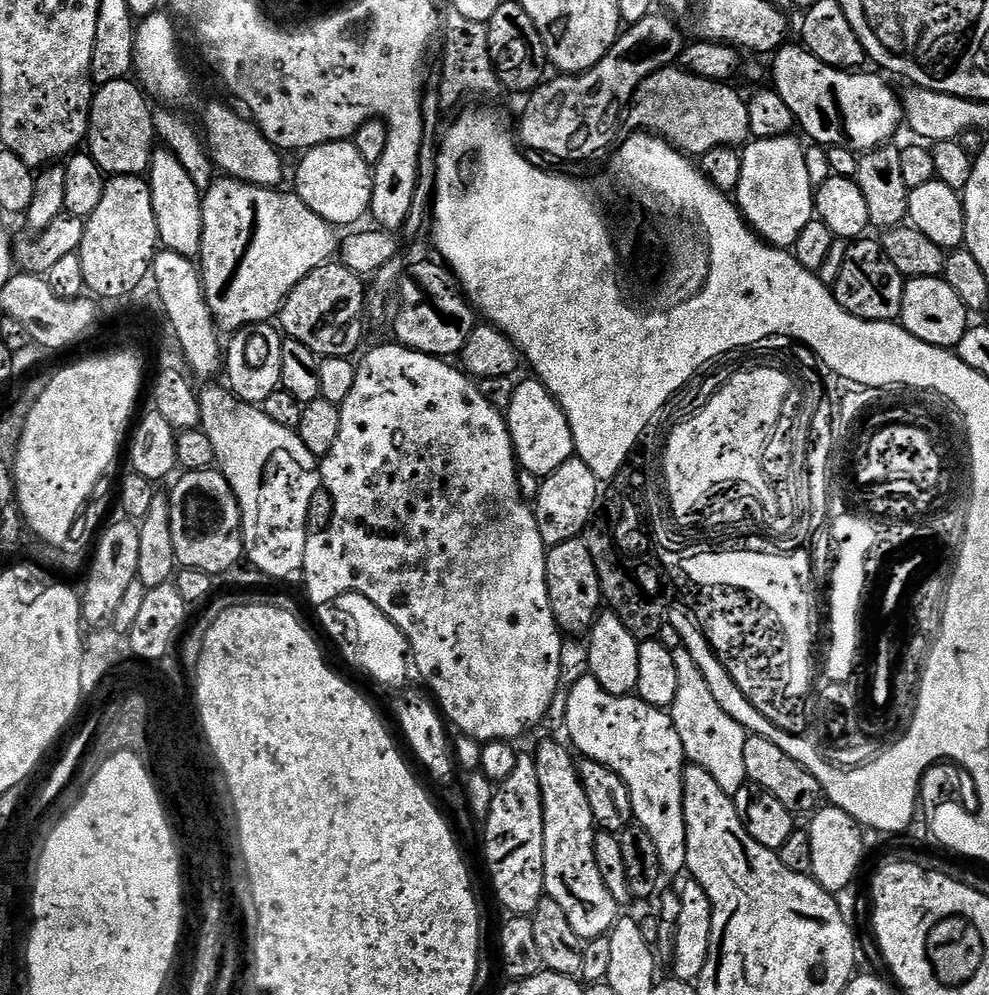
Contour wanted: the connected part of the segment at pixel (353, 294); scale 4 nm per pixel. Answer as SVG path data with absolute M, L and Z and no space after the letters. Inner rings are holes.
M323 264L306 274L306 278L302 278L302 282L298 282L298 286L294 286L291 294L284 299L278 317L279 327L287 339L310 346L316 356L351 357L352 352L361 351L360 343L364 340L365 293L365 281L345 264Z

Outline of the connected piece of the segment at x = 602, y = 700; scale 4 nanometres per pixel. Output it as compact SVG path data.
M591 674L571 685L566 695L566 736L572 739L571 747L581 757L602 762L602 766L610 766L632 795L634 806L634 820L639 827L654 838L654 846L658 846L658 862L661 873L665 877L683 873L688 867L686 862L686 842L690 837L686 834L686 814L684 813L684 769L686 757L682 738L678 738L678 730L674 726L671 715L665 709L655 708L641 700L639 696L615 696L606 694L602 686Z

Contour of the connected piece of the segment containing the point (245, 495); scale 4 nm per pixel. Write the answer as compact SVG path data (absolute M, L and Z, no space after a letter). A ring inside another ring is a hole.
M204 386L199 389L200 409L202 410L202 418L200 423L204 432L210 438L210 443L214 445L214 454L216 455L215 467L224 475L226 482L230 482L230 486L234 490L234 494L238 498L238 506L242 514L242 530L244 531L244 554L247 563L252 563L258 571L264 576L269 576L272 580L288 580L292 575L303 573L304 559L306 558L306 542L310 535L310 527L308 528L308 515L312 512L312 503L316 500L316 491L321 491L320 470L318 467L318 458L306 449L300 438L299 431L287 428L286 426L278 426L278 422L274 422L271 418L266 418L263 407L247 404L242 402L227 387L208 388L212 386Z

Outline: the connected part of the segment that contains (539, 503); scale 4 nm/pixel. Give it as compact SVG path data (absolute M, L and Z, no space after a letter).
M573 458L562 462L562 466L554 470L554 474L543 477L539 484L540 489L536 492L536 500L534 499L534 511L545 545L553 548L567 540L577 539L597 515L596 499L600 496L602 481L594 474L594 470L590 470L590 466L586 466L586 462Z

